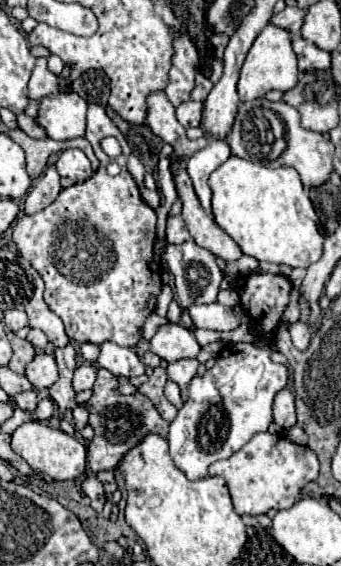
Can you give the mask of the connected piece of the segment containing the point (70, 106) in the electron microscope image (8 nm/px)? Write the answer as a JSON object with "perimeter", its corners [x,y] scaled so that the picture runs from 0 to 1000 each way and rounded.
{"perimeter":[[[217,159],[129,170],[117,177],[106,219],[135,230],[141,244],[164,249],[246,240],[252,187],[252,177]]]}

